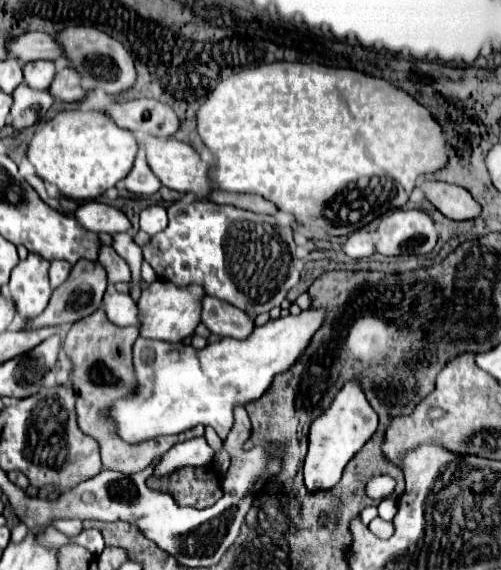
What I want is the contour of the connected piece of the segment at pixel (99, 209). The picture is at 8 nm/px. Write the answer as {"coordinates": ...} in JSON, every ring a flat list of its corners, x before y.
{"coordinates":[[86,201,82,203,76,211,74,211,76,221,80,221,80,225,88,231,94,233,120,233,120,231,128,231,130,229,130,221,128,217,118,211,116,207,110,207,106,203,100,201]]}

